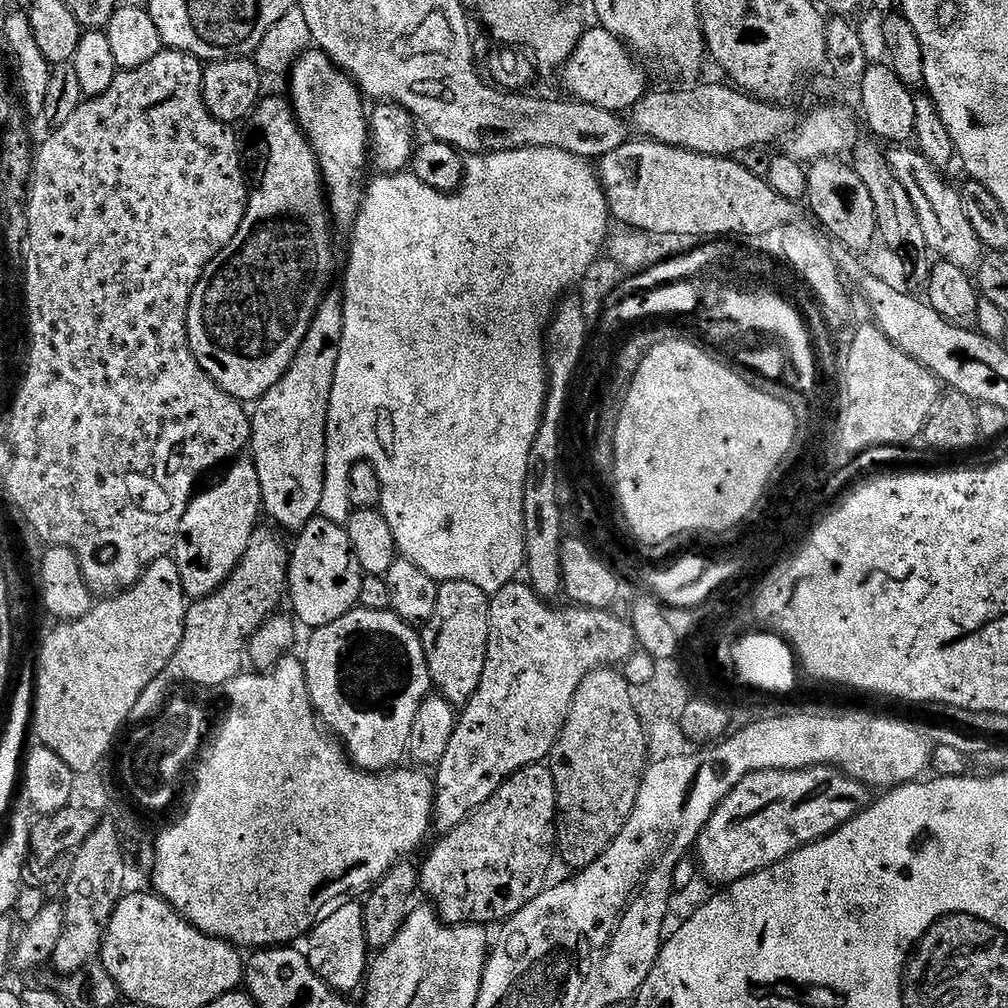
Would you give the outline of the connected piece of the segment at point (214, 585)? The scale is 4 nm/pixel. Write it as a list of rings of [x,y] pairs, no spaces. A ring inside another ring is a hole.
[[[246,454],[234,460],[229,470],[230,472],[218,485],[193,497],[187,506],[186,514],[181,519],[180,534],[183,540],[178,541],[172,556],[179,568],[184,595],[194,602],[212,596],[232,576],[246,550],[249,549],[250,539],[259,527],[258,520],[264,512],[262,486],[253,455]]]

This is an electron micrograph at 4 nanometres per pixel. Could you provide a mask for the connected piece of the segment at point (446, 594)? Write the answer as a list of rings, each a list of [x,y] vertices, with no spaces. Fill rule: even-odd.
[[[443,581],[439,585],[434,620],[438,624],[434,632],[434,648],[432,644],[427,654],[433,687],[451,706],[467,707],[479,693],[487,664],[487,652],[492,647],[491,597],[473,583]]]

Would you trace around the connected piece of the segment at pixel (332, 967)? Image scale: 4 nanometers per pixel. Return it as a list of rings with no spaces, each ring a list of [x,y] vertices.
[[[351,900],[316,925],[308,936],[310,946],[306,955],[310,967],[331,989],[346,996],[359,991],[365,983],[369,961],[364,926],[364,907],[359,901]]]

